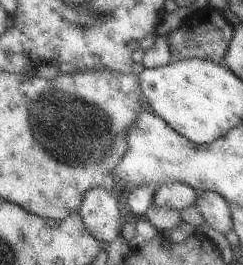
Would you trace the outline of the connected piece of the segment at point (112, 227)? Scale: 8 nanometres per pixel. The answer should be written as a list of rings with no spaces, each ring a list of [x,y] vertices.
[[[107,186],[89,190],[83,198],[79,211],[89,235],[103,244],[103,247],[113,243],[121,233],[123,217],[119,202]]]

